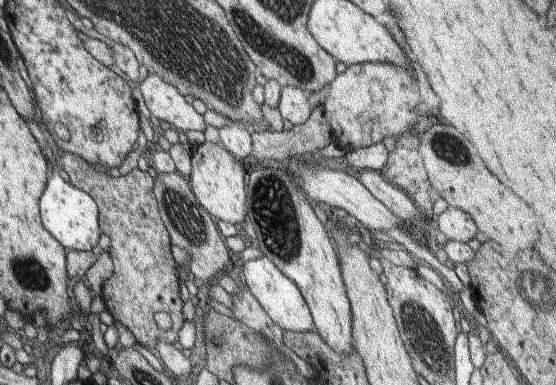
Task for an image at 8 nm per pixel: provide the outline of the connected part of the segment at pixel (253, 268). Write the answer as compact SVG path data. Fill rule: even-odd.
M266 256L247 261L240 268L238 276L241 284L252 292L272 321L283 331L304 333L314 329L312 314L297 285Z

